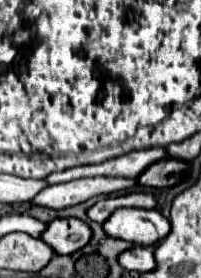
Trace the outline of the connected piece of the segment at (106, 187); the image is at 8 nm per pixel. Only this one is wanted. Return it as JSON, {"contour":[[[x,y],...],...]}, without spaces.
{"contour":[[[91,177],[91,179],[75,179],[61,185],[49,185],[43,189],[33,203],[49,209],[67,209],[77,203],[83,203],[97,195],[111,195],[117,191],[125,191],[137,185],[135,179],[125,177]]]}

